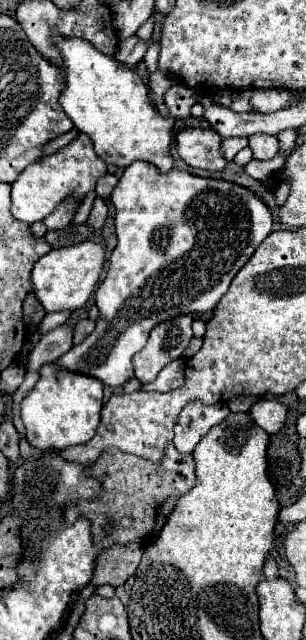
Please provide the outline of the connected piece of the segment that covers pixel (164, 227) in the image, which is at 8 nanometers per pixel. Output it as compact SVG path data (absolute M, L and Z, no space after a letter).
M134 162L128 166L110 198L116 206L118 244L110 254L108 274L96 290L100 318L96 320L96 330L80 346L72 346L72 350L60 356L56 366L60 370L94 376L104 386L118 388L134 378L132 356L144 348L152 326L180 314L198 314L216 308L220 298L228 292L232 278L272 232L272 212L256 194L242 186L198 178L184 170L156 174L156 166L148 162Z

